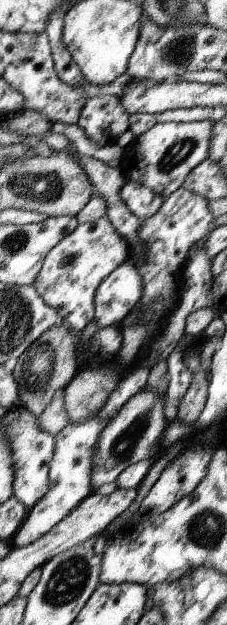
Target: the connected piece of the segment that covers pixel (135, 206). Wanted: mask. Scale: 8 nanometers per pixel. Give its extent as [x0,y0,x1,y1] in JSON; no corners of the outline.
[120,180,163,221]

